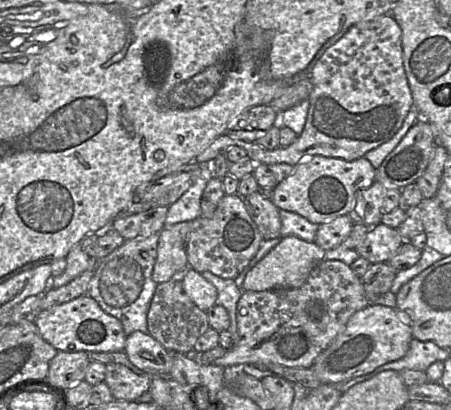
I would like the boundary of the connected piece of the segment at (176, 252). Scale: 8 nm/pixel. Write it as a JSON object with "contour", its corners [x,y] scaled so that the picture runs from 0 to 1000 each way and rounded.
{"contour":[[[424,539],[368,551],[355,563],[348,632],[337,661],[337,680],[348,693],[364,690],[417,644],[412,580]]]}

